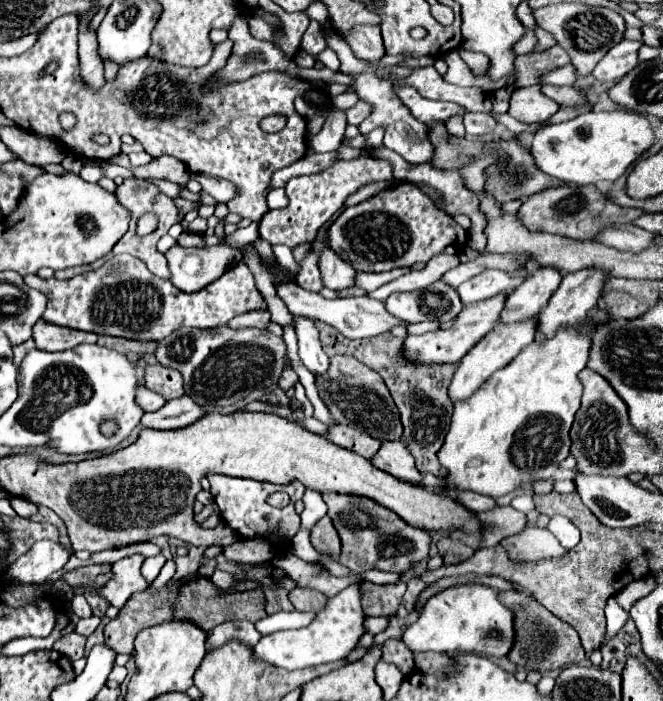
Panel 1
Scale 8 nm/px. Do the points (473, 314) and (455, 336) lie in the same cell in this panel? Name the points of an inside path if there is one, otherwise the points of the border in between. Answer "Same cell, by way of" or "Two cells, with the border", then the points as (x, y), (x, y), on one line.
Same cell, by way of (459, 326)

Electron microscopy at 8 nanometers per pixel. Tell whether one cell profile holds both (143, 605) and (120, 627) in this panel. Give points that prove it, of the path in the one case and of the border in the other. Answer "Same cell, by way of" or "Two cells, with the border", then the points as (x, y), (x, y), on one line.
Same cell, by way of (135, 626)

